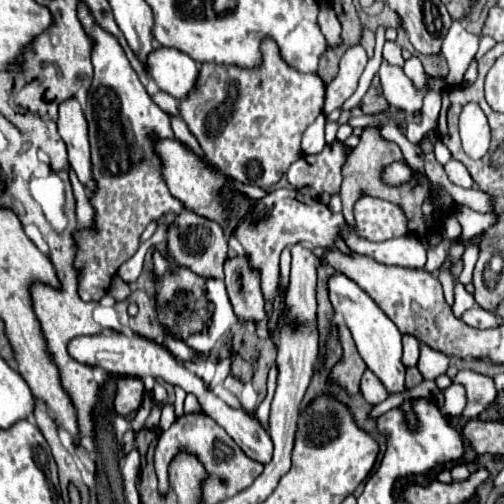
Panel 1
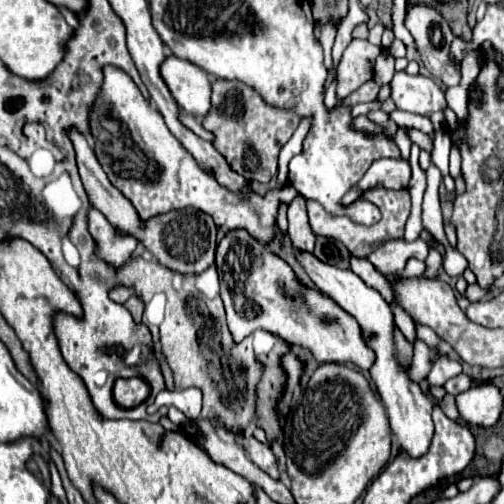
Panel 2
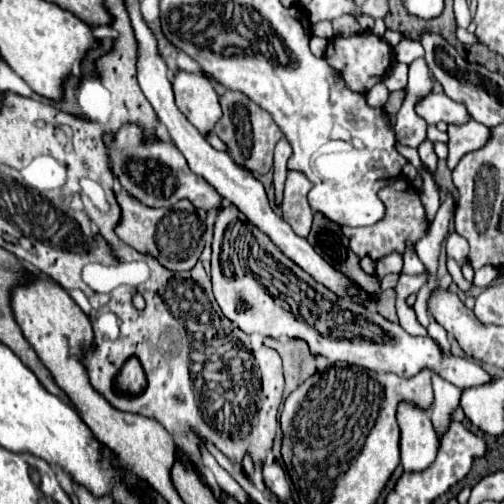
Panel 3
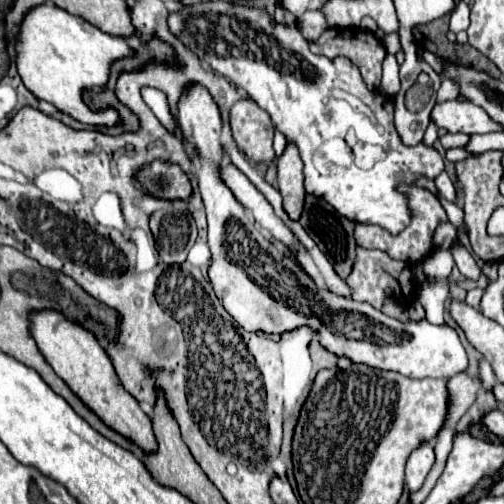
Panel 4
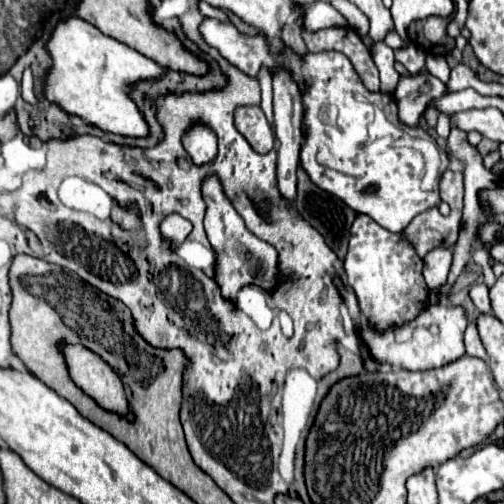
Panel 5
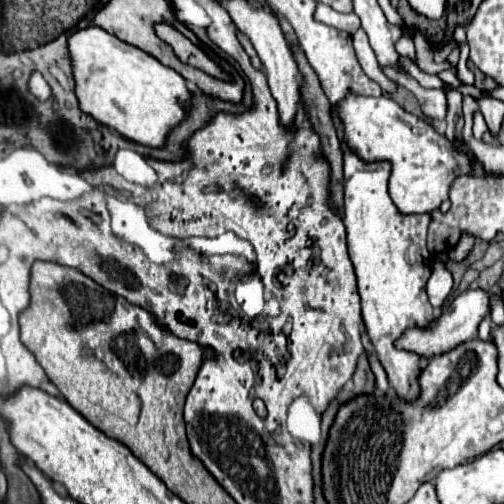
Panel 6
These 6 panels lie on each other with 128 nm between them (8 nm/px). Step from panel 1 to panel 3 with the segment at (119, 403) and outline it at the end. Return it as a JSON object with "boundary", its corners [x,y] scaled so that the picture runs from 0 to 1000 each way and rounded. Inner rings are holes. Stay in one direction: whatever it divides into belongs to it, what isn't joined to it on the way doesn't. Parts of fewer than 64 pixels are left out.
{"boundary":[[[258,710],[242,738],[238,738],[238,750],[234,750],[234,770],[238,778],[250,778],[250,782],[278,782],[290,766],[290,750],[286,750],[286,738],[282,738],[282,726],[274,718],[274,710]]]}

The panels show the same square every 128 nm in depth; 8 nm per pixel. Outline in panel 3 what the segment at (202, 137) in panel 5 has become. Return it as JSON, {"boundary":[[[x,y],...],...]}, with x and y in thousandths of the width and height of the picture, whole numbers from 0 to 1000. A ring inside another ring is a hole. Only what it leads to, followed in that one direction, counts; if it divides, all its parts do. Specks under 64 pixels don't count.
{"boundary":[[[357,139],[349,143],[341,171],[353,218],[393,254],[401,270],[413,270],[440,230],[421,163],[405,151]],[[440,401],[440,409],[429,421],[429,444],[425,444],[425,472],[421,472],[421,575],[433,607],[440,611],[444,627],[460,635],[480,659],[488,663],[524,663],[536,671],[599,671],[611,679],[615,694],[623,702],[635,702],[651,710],[655,718],[690,718],[706,722],[730,734],[758,734],[758,738],[782,738],[798,750],[817,750],[837,734],[853,734],[881,754],[913,766],[913,770],[944,770],[964,762],[968,754],[980,754],[984,746],[964,742],[940,714],[901,706],[893,698],[881,698],[853,667],[817,667],[810,663],[794,643],[770,639],[758,631],[746,615],[726,611],[718,603],[706,603],[694,591],[667,587],[659,575],[651,575],[643,563],[627,560],[615,544],[607,544],[591,524],[583,524],[575,512],[567,512],[556,492],[540,484],[540,476],[516,460],[464,405]]]}

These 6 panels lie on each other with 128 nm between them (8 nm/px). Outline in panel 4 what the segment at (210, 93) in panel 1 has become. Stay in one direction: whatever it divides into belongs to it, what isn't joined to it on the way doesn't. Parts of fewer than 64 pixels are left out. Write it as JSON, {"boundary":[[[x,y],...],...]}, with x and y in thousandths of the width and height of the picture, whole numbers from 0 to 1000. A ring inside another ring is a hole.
{"boundary":[[[480,194],[460,210],[456,254],[472,294],[500,325],[544,317],[544,246],[532,222],[520,218],[500,194]]]}

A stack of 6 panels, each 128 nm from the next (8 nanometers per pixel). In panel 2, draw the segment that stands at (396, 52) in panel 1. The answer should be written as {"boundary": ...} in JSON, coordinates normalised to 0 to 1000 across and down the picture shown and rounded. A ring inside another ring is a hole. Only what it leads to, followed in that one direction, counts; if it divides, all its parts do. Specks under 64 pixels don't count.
{"boundary":[[[758,103],[746,119],[746,135],[742,135],[742,163],[750,171],[762,171],[762,167],[774,167],[782,151],[782,111],[770,107],[770,103]]]}

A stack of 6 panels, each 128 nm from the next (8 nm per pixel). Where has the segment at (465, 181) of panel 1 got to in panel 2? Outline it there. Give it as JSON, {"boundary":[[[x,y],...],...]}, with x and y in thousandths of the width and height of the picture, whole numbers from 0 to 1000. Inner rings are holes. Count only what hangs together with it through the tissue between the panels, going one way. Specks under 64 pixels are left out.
{"boundary":[[[897,278],[897,294],[893,294],[893,349],[897,353],[913,349],[913,302],[909,302],[901,278]]]}

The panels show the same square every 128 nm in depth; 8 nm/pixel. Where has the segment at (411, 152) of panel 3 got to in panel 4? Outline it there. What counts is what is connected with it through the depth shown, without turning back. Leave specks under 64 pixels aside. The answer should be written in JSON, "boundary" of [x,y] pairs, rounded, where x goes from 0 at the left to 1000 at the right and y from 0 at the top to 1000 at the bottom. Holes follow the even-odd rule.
{"boundary":[[[873,393],[873,401],[877,401],[877,409],[881,409],[881,417],[885,417],[889,433],[893,433],[893,440],[901,444],[901,452],[913,456],[913,460],[925,460],[925,444],[921,444],[921,413],[917,413],[917,405],[897,405],[897,401],[881,397],[881,393]]]}

